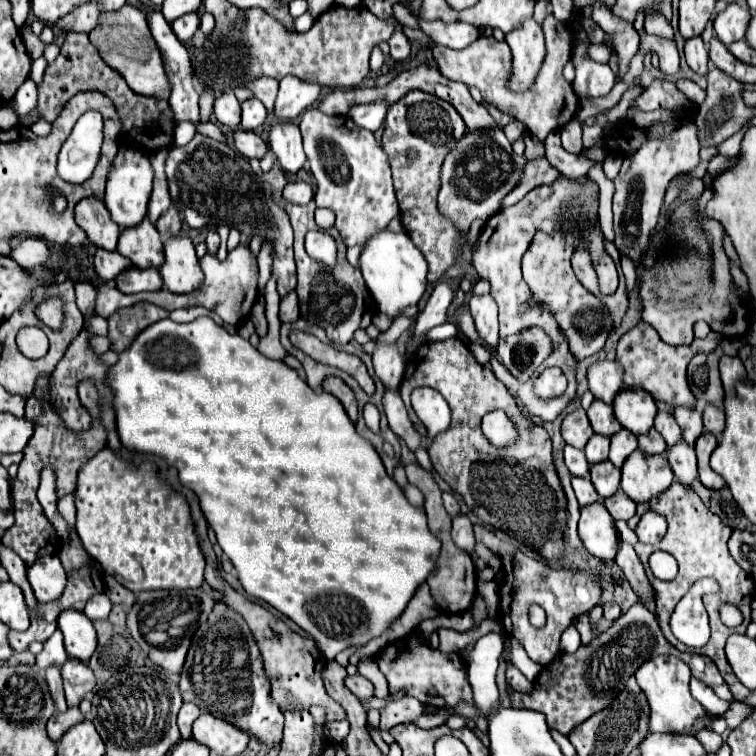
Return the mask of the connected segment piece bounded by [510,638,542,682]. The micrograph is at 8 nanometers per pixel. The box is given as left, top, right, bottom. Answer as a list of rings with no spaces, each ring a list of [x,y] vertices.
[[[510,638],[510,644],[512,644],[512,650],[510,650],[510,660],[512,660],[512,664],[514,664],[530,682],[534,682],[534,680],[538,678],[542,666],[536,664],[536,662],[532,662],[532,660],[528,658],[528,654],[524,652],[524,648],[522,648],[514,638]]]

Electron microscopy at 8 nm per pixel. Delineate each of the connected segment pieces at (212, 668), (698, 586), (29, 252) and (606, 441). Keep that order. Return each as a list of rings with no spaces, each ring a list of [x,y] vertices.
[[[222,600],[216,602],[208,620],[192,638],[192,646],[180,674],[180,690],[186,702],[194,702],[200,710],[254,734],[264,744],[274,746],[282,740],[284,718],[280,716],[280,710],[274,714],[270,678],[264,670],[258,644],[248,630],[246,620]]]
[[[703,578],[698,580],[689,590],[690,598],[696,598],[696,596],[704,596],[707,593],[718,593],[720,591],[717,582],[714,582],[712,578]]]
[[[25,238],[18,246],[12,249],[10,257],[25,269],[35,266],[43,266],[50,258],[50,250],[46,242],[40,242],[38,238]]]
[[[594,434],[584,452],[586,452],[586,458],[590,464],[596,464],[596,462],[602,462],[602,460],[608,460],[608,446],[610,446],[610,438],[608,436],[602,436],[602,434]]]

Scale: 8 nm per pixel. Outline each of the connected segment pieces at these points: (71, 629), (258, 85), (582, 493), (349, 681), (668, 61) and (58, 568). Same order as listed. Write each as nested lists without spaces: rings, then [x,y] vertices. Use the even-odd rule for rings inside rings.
[[[68,608],[64,610],[64,614],[60,614],[58,628],[64,634],[64,646],[68,656],[88,662],[88,658],[96,650],[96,630],[92,622],[80,610]]]
[[[242,78],[242,84],[266,106],[268,112],[274,112],[274,100],[278,94],[278,82],[274,78],[254,78],[254,80]]]
[[[572,476],[572,488],[576,492],[576,498],[580,502],[580,506],[588,506],[592,502],[598,502],[602,500],[596,490],[592,490],[592,482],[588,478],[578,478],[578,476]]]
[[[356,674],[356,676],[348,676],[346,678],[346,688],[364,704],[364,702],[368,702],[372,696],[374,696],[374,686],[372,686],[372,682],[370,680],[366,680],[364,676],[360,676],[360,674]]]
[[[642,34],[642,46],[648,50],[654,50],[660,56],[660,70],[668,76],[674,76],[680,72],[680,56],[676,50],[676,44],[670,40],[664,40],[660,36]]]
[[[40,556],[28,566],[26,576],[38,602],[52,602],[64,592],[66,570],[58,556]]]

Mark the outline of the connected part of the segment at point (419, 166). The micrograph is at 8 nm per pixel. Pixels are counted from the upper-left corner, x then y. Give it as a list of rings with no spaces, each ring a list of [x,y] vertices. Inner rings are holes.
[[[408,92],[404,98],[400,98],[400,102],[392,104],[386,114],[382,148],[390,158],[404,232],[428,262],[428,282],[438,282],[446,270],[450,270],[462,258],[456,248],[460,232],[450,218],[440,214],[436,198],[444,158],[464,136],[466,124],[454,106],[428,92]],[[410,150],[416,152],[414,158],[408,158]]]

